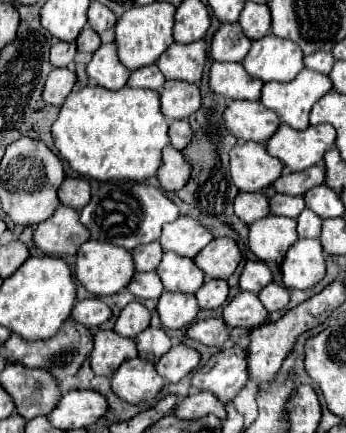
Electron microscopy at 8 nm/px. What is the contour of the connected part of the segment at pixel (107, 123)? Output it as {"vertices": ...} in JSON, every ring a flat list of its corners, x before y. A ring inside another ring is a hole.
{"vertices":[[87,85,73,91,53,123,53,141,69,167,97,181,137,181,153,177,161,165,161,149,169,145,169,123,159,109,159,93,149,89,109,91,99,85]]}

